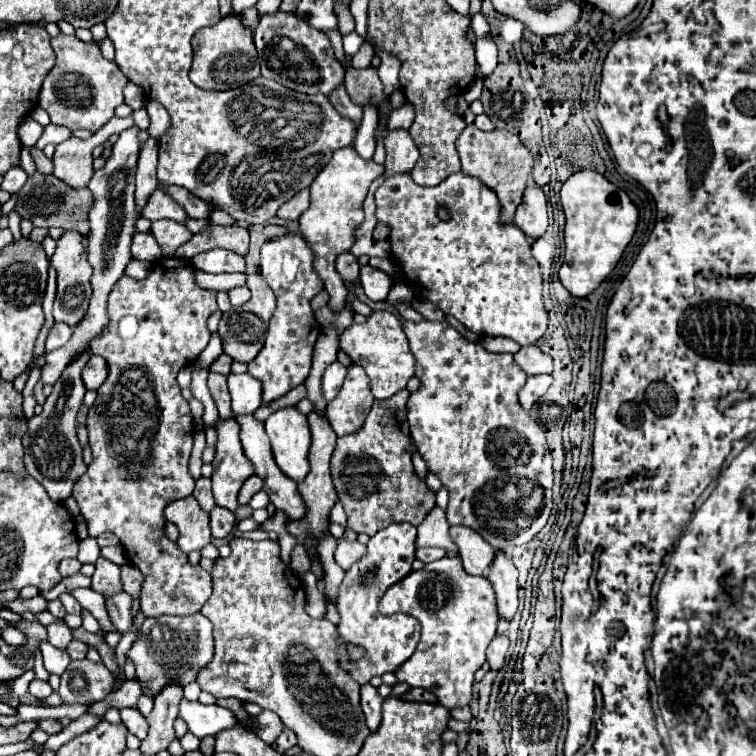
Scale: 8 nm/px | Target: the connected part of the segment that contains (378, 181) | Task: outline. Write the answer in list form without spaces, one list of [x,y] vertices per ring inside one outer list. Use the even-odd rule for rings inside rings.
[[[384,175],[379,176],[373,181],[372,187],[363,204],[364,221],[355,230],[355,242],[350,252],[357,258],[362,255],[369,257],[388,257],[390,255],[390,243],[388,240],[373,241],[372,233],[377,225],[374,215],[376,204],[374,194],[378,187],[385,181]]]

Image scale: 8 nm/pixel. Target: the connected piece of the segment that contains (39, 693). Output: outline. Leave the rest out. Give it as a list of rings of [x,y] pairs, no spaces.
[[[34,679],[34,681],[30,681],[30,685],[28,685],[28,693],[34,695],[34,697],[38,697],[38,699],[44,699],[44,697],[48,697],[48,695],[52,693],[52,687],[50,687],[48,681]]]

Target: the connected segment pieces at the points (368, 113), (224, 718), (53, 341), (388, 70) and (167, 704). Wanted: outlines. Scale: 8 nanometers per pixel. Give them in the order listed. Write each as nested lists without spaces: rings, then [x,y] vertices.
[[[366,107],[364,109],[364,119],[362,119],[362,125],[358,127],[358,133],[356,133],[356,139],[354,139],[354,149],[358,151],[358,155],[362,155],[364,159],[372,159],[374,157],[374,129],[376,129],[376,109],[374,107]]]
[[[182,699],[180,703],[180,717],[186,721],[188,731],[200,739],[238,723],[234,713],[220,705],[204,705],[200,701],[188,699]]]
[[[54,323],[54,327],[48,333],[48,339],[46,339],[46,353],[54,351],[54,349],[58,349],[62,345],[66,345],[70,337],[72,337],[72,327],[70,325]]]
[[[376,51],[376,55],[382,59],[382,65],[378,67],[378,75],[380,75],[382,83],[386,85],[386,93],[392,93],[400,87],[400,83],[398,83],[400,61],[388,53],[382,53],[382,51]]]
[[[178,681],[164,685],[162,691],[156,695],[154,709],[150,715],[146,715],[150,729],[140,745],[140,751],[144,755],[156,755],[158,751],[168,749],[168,745],[176,739],[172,723],[178,717],[180,699],[182,699],[182,685]]]

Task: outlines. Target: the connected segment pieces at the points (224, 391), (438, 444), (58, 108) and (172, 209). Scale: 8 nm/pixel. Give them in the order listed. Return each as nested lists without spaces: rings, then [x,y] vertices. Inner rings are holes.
[[[210,373],[208,375],[208,389],[218,405],[218,413],[220,417],[232,417],[232,409],[230,409],[230,393],[228,393],[228,375],[218,375],[218,373]]]
[[[402,321],[402,327],[408,335],[410,351],[416,357],[416,377],[422,381],[418,391],[414,391],[406,403],[410,435],[428,469],[448,489],[448,523],[476,529],[496,551],[528,543],[548,521],[554,477],[548,473],[542,475],[536,469],[534,475],[526,475],[524,479],[524,459],[552,459],[542,429],[518,403],[518,391],[526,383],[526,373],[518,369],[510,353],[490,353],[480,343],[468,341],[446,323]],[[532,487],[542,491],[538,503],[516,503],[516,499],[530,495]]]
[[[58,35],[52,39],[56,53],[56,65],[46,75],[38,93],[38,105],[50,115],[54,125],[66,125],[68,129],[88,129],[96,133],[112,115],[114,109],[124,103],[126,77],[122,77],[118,65],[102,57],[96,43],[84,43],[74,35]]]
[[[156,189],[150,195],[150,199],[148,199],[142,215],[146,219],[150,219],[150,221],[172,219],[172,221],[176,221],[180,225],[186,223],[186,213],[182,213],[182,207],[178,207],[178,203],[170,201],[170,197],[166,197],[166,193],[162,193],[162,189]]]

